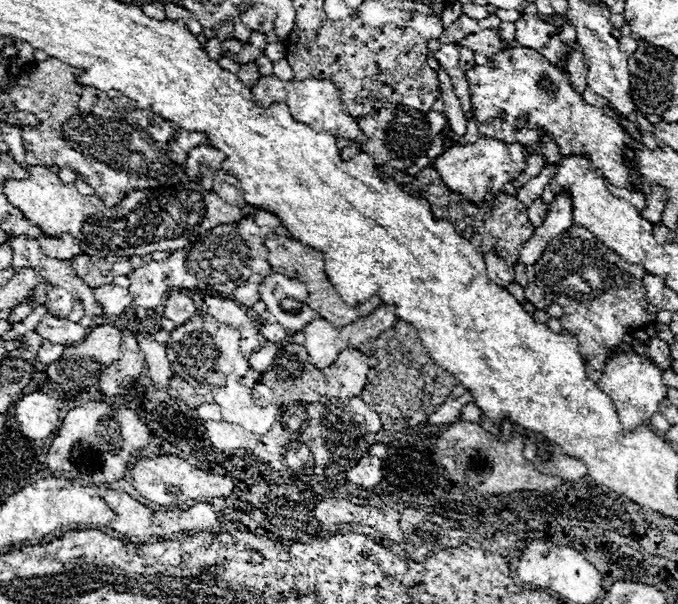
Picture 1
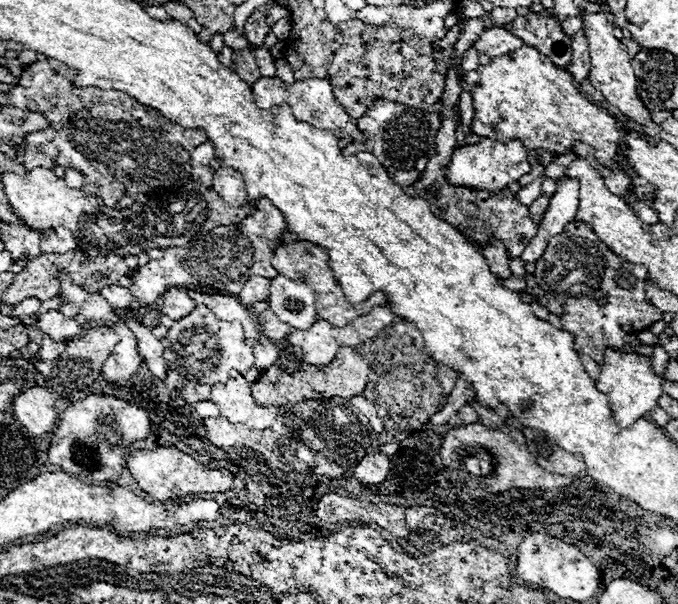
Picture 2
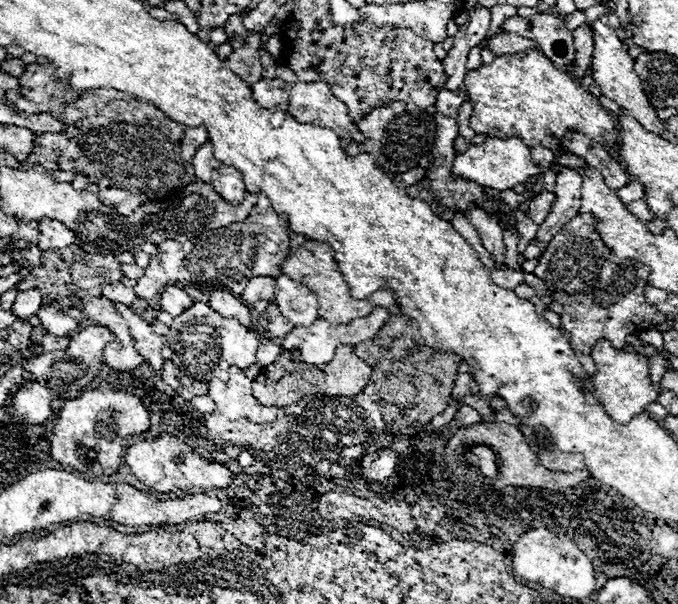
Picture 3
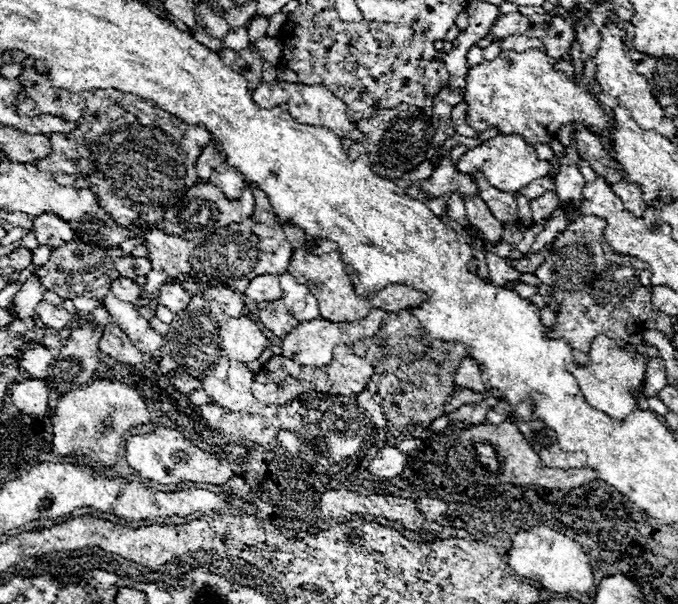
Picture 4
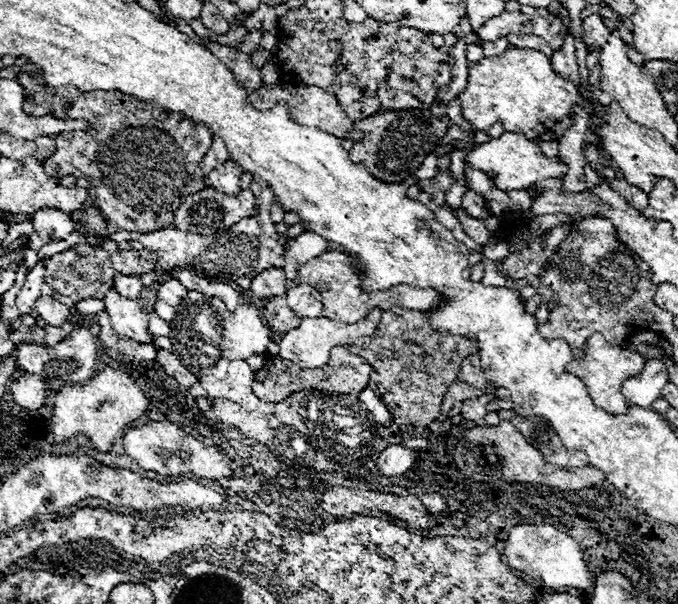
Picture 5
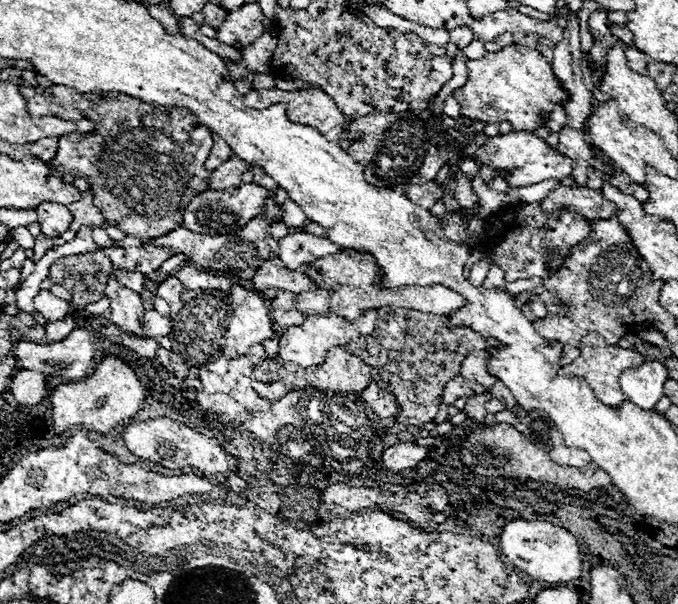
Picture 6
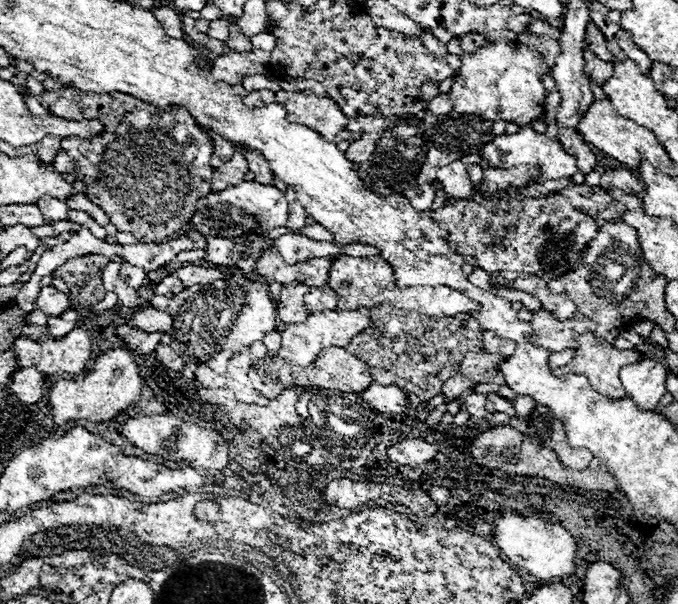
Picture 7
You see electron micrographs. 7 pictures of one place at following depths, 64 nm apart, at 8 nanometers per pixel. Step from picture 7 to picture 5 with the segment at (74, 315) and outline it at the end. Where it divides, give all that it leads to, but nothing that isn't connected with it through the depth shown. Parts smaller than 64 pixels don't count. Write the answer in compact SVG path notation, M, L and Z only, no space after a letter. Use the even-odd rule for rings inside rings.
M64 322L62 326L44 326L46 330L46 346L54 346L58 342L62 342L70 332L72 332L72 324Z

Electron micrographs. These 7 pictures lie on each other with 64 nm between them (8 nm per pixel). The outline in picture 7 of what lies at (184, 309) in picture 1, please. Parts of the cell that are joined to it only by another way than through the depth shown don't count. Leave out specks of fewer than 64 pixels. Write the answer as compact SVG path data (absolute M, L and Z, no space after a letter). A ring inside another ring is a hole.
M168 274L166 278L162 278L162 280L156 284L154 294L162 294L162 296L166 296L166 298L172 298L174 294L178 294L178 292L182 292L182 290L184 290L184 286L182 286L182 282L178 280L178 276L176 276L176 274Z

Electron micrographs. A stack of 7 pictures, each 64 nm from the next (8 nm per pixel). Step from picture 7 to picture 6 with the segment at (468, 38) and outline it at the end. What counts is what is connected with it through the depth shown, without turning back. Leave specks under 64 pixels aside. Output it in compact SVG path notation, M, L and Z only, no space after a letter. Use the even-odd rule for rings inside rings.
M472 40L464 50L462 50L464 54L466 54L466 58L470 58L470 60L476 60L476 58L480 58L486 50L484 50L484 42L480 42L480 40Z

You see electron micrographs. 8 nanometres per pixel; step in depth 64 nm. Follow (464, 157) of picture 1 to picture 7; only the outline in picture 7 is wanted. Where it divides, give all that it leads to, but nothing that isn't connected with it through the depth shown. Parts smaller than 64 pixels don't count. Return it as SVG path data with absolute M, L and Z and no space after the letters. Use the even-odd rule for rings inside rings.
M522 128L516 134L496 136L488 146L482 148L482 154L486 156L486 160L492 166L500 166L500 168L516 168L520 164L538 166L538 168L542 168L542 176L544 178L552 178L552 180L570 178L570 176L574 176L578 172L576 158L572 158L572 154L568 154L558 140L550 140L544 134L534 132L532 128Z

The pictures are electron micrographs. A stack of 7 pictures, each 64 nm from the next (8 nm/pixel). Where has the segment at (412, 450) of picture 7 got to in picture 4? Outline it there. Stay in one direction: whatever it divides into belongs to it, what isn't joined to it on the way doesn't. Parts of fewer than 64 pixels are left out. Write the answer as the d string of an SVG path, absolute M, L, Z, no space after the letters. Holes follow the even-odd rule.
M386 446L382 448L374 460L370 460L368 464L368 470L374 468L374 472L402 472L408 464L408 454L400 452L398 448L392 448L392 446Z

